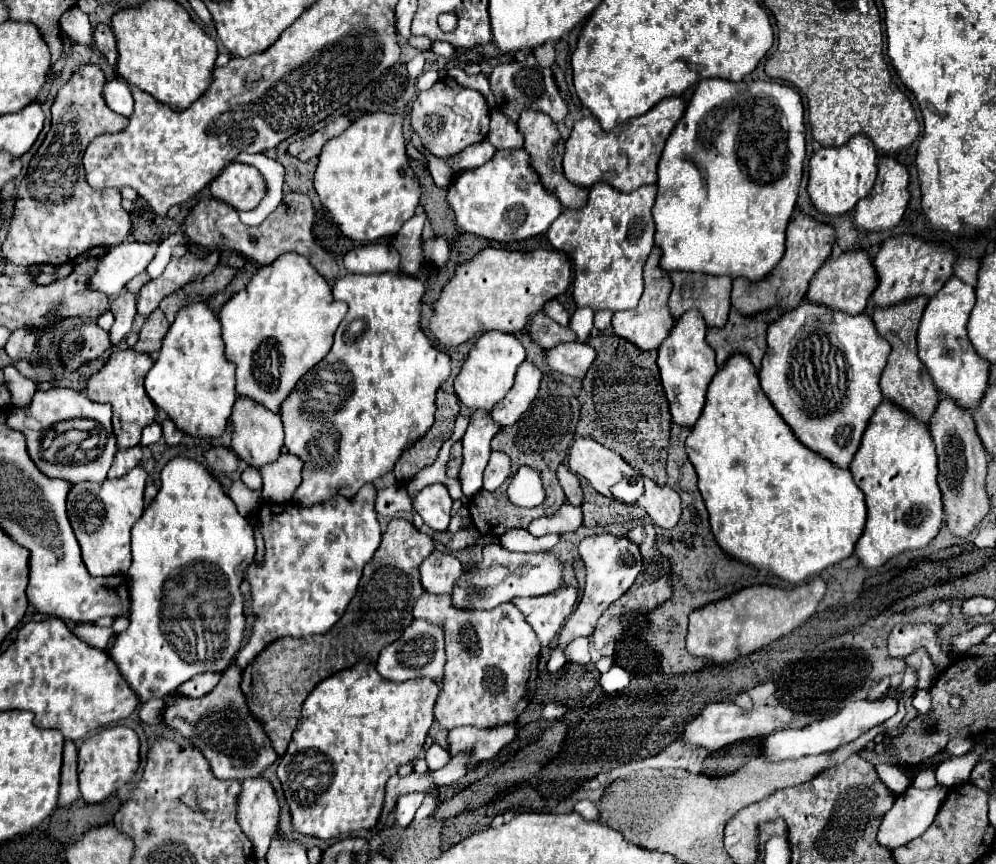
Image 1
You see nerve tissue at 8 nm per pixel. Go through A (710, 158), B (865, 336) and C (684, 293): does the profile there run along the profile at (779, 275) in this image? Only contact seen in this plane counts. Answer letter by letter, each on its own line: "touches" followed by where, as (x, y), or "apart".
A: touches (777, 262)
B: touches (795, 306)
C: touches (730, 294)

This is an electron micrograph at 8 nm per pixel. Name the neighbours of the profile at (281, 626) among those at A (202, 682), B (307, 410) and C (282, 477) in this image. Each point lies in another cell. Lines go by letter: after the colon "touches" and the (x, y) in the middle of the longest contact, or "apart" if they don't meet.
A: apart
B: touches (332, 497)
C: touches (277, 503)

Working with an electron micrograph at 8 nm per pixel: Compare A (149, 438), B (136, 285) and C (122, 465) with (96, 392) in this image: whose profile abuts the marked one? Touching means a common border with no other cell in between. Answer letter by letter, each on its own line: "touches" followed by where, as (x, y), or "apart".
A: touches (142, 429)
B: apart
C: touches (129, 448)

